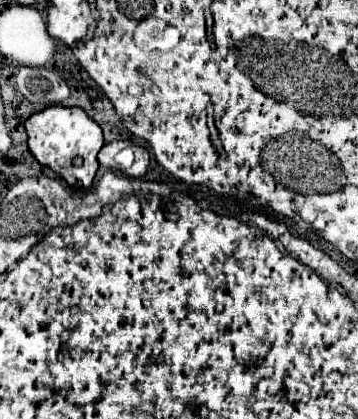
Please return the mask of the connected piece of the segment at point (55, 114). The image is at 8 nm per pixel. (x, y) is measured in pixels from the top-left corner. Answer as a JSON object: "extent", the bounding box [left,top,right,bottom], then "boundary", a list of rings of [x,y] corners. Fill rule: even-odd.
{"extent":[24,106,104,192],"boundary":[[[48,106],[46,110],[32,114],[24,126],[28,132],[28,148],[42,166],[52,168],[56,174],[60,174],[74,192],[84,192],[92,186],[94,174],[98,170],[96,154],[102,148],[104,138],[100,126],[92,118],[88,118],[82,108]],[[76,156],[84,160],[80,166],[72,162]]]}

